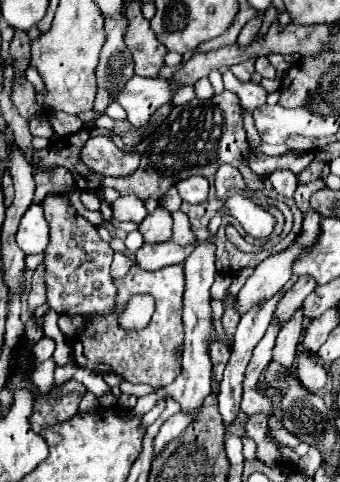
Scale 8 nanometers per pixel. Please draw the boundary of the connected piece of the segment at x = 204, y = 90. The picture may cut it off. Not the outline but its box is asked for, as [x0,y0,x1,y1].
[195,78,213,98]

